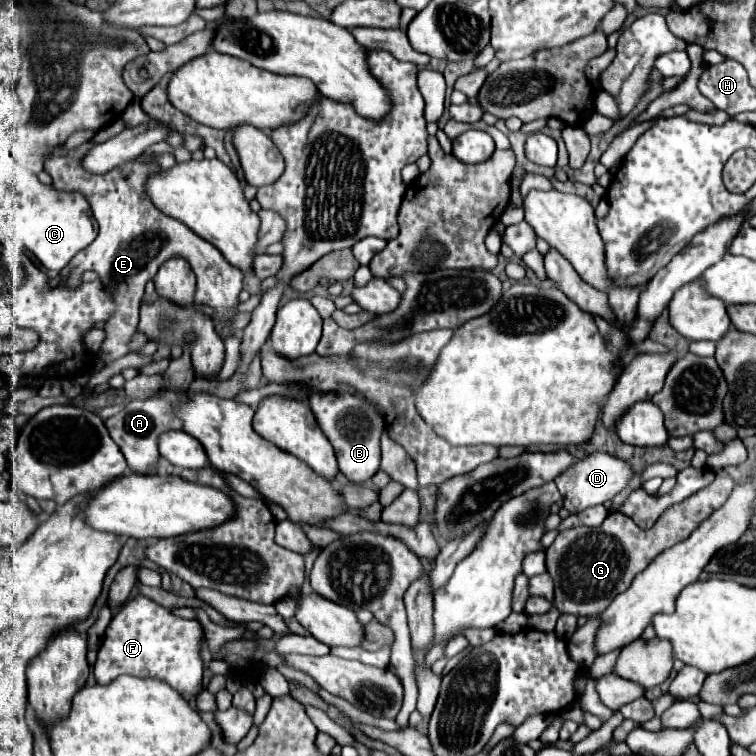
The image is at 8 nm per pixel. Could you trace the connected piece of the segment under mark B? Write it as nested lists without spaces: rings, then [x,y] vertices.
[[[348,391],[334,393],[312,393],[308,399],[312,413],[332,443],[338,459],[340,471],[352,483],[366,483],[380,469],[380,435],[384,431],[384,419],[378,415],[374,405],[360,395],[352,395]]]

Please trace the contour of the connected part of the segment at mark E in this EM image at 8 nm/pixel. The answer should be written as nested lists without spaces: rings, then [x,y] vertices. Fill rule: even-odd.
[[[84,143],[72,151],[66,151],[62,147],[44,147],[42,151],[44,171],[54,179],[54,187],[62,191],[84,193],[100,225],[98,239],[94,239],[84,251],[80,251],[80,255],[76,255],[76,259],[72,259],[72,263],[68,263],[68,267],[64,267],[64,271],[60,273],[62,277],[66,277],[66,285],[74,287],[74,281],[80,281],[82,271],[94,269],[104,287],[108,287],[114,295],[116,311],[104,325],[106,341],[102,343],[102,349],[98,353],[100,359],[110,363],[128,353],[128,339],[132,337],[132,333],[136,333],[138,327],[138,309],[144,299],[144,285],[156,275],[158,267],[172,257],[186,259],[196,273],[196,303],[216,309],[216,321],[234,317],[238,293],[242,291],[242,271],[232,267],[214,245],[198,237],[184,223],[164,215],[158,207],[154,207],[148,195],[144,195],[144,179],[148,179],[152,171],[160,171],[160,165],[156,161],[144,163],[132,159],[104,175],[88,175],[88,171],[80,167],[80,159],[84,159],[88,147],[92,147],[92,143]]]

